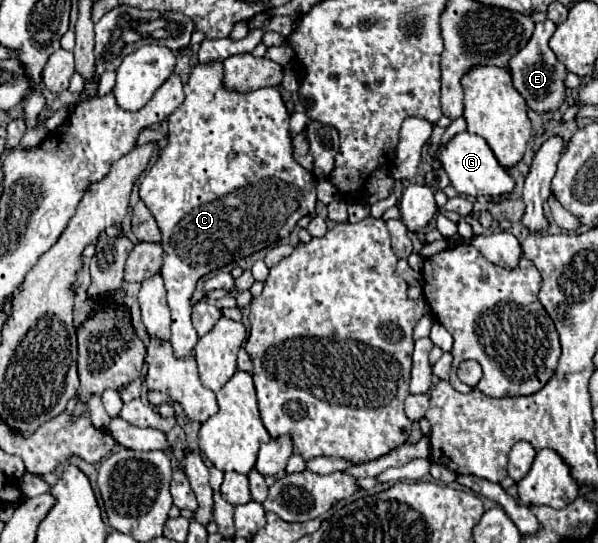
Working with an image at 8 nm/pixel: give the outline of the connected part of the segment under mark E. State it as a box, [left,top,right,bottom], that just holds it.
[508,20,568,114]

